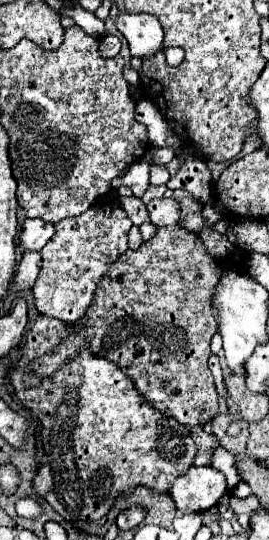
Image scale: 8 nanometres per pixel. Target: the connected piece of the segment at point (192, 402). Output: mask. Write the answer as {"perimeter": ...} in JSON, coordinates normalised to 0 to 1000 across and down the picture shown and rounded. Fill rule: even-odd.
{"perimeter":[[[669,417],[595,420],[565,446],[528,450],[506,465],[468,461],[468,469],[424,483],[424,491],[394,502],[394,513],[379,513],[364,524],[335,572],[297,594],[283,594],[283,620],[253,620],[193,654],[126,665],[89,687],[89,713],[104,720],[149,713],[156,702],[201,698],[216,683],[230,683],[260,665],[290,661],[290,650],[327,646],[335,654],[394,661],[439,676],[491,702],[513,728],[558,750],[572,750],[572,757],[669,780],[677,787],[758,791],[810,765],[810,731],[773,683],[781,628],[810,613],[810,591],[781,565],[781,550],[818,520],[825,498],[900,498],[900,491],[907,483],[892,483],[885,472],[862,472],[840,487],[788,480],[766,469],[743,439]]]}

